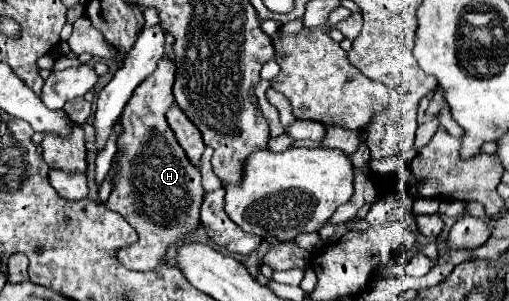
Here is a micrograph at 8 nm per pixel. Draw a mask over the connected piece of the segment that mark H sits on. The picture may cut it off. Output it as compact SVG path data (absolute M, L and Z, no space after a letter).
M166 56L158 60L156 70L146 78L132 94L130 102L126 104L120 120L124 126L124 132L118 138L118 148L122 150L118 156L120 166L116 168L116 186L106 202L106 206L118 214L138 232L138 242L132 246L122 248L118 252L118 260L122 266L130 270L154 270L158 264L164 262L164 252L168 246L182 242L184 234L190 230L196 230L200 224L200 204L204 198L204 188L200 184L200 172L186 160L186 154L182 152L180 144L176 142L168 122L166 122L166 112L174 104L172 98L172 84L174 84L174 62Z

